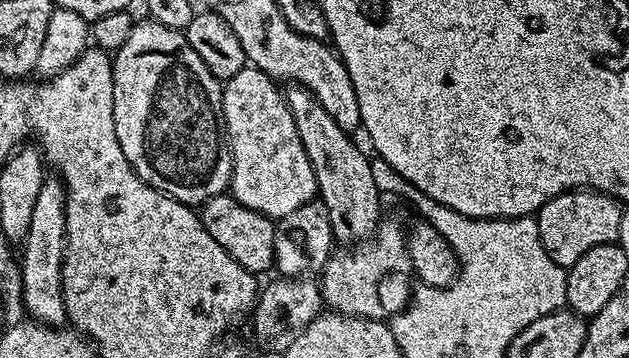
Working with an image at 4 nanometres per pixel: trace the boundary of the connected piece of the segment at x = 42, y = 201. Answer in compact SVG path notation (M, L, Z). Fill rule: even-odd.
M47 176L40 187L40 195L36 195L36 204L32 210L32 223L28 227L22 249L22 304L25 312L41 325L62 327L67 324L66 308L62 298L62 260L66 246L66 187L57 176Z

